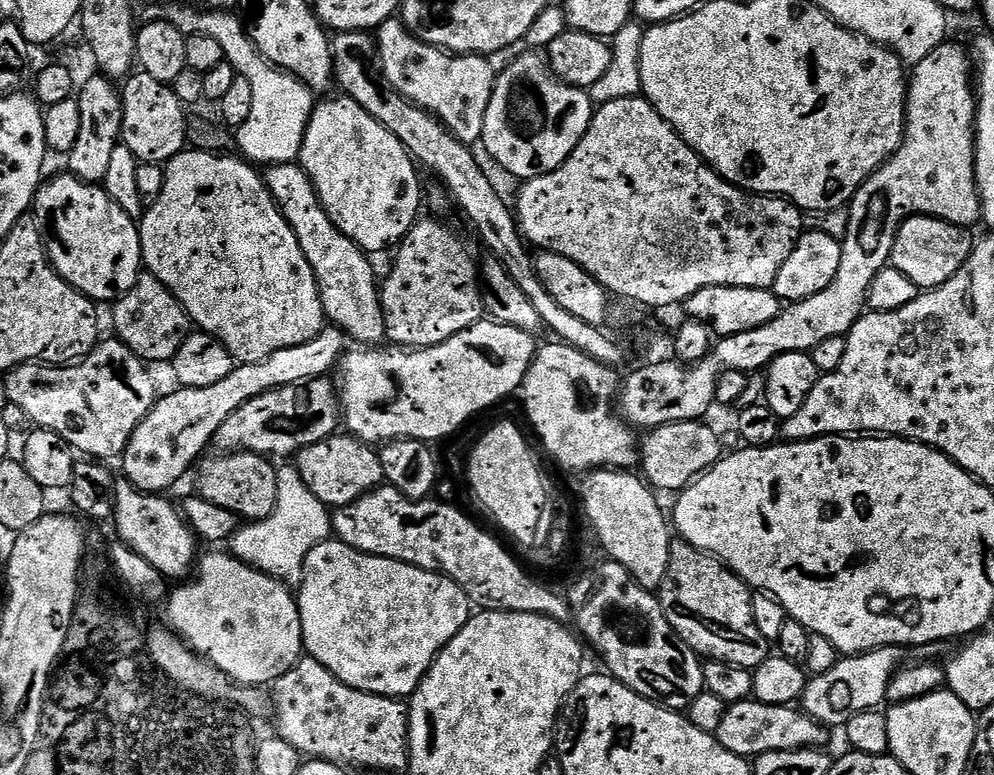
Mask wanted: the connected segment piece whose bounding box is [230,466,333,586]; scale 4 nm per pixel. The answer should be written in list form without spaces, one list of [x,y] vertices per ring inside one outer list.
[[[295,466],[277,467],[276,481],[278,498],[274,510],[266,519],[244,526],[248,528],[241,527],[238,538],[231,541],[230,552],[244,564],[257,568],[284,584],[296,586],[304,574],[304,563],[310,550],[333,535],[332,512],[327,504],[314,498],[310,486],[302,482],[302,474],[298,474]]]

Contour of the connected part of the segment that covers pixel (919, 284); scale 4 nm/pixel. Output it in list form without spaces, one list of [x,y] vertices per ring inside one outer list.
[[[934,216],[908,217],[896,232],[889,263],[921,291],[932,291],[961,269],[972,253],[973,237],[965,229]]]

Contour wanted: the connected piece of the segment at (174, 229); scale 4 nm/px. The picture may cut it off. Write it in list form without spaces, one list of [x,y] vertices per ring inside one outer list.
[[[185,150],[168,161],[164,168],[162,194],[158,194],[158,198],[147,205],[144,215],[138,220],[140,254],[143,267],[151,275],[157,276],[172,291],[174,299],[182,305],[184,311],[188,313],[188,319],[199,331],[206,332],[218,342],[222,342],[222,346],[226,346],[226,350],[230,350],[232,359],[237,365],[261,364],[266,358],[270,358],[270,354],[274,354],[278,350],[286,350],[290,346],[302,346],[302,342],[310,342],[310,338],[320,335],[326,326],[326,317],[320,301],[318,282],[314,278],[314,270],[310,266],[310,262],[306,262],[306,254],[302,254],[302,246],[298,246],[298,238],[294,234],[294,230],[290,230],[275,198],[265,186],[261,173],[251,163],[245,162],[235,155],[233,155],[234,157],[224,155],[228,154],[217,154],[215,151]]]

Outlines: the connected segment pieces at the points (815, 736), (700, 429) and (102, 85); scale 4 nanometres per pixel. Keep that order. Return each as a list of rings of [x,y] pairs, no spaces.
[[[749,698],[729,704],[722,718],[722,726],[714,733],[719,744],[726,746],[730,754],[755,758],[771,752],[796,752],[799,748],[819,749],[828,740],[829,729],[813,716],[796,706],[786,704],[764,704]]]
[[[683,420],[677,424],[667,424],[653,428],[643,437],[638,448],[638,464],[644,467],[642,476],[653,489],[661,493],[679,494],[703,472],[708,472],[725,455],[726,449],[720,445],[714,429],[708,422]]]
[[[96,74],[93,80],[83,81],[78,92],[82,130],[78,130],[78,142],[74,142],[72,151],[67,153],[67,171],[79,180],[99,185],[106,178],[106,169],[114,155],[117,144],[121,143],[120,127],[122,126],[122,96],[111,79]]]

